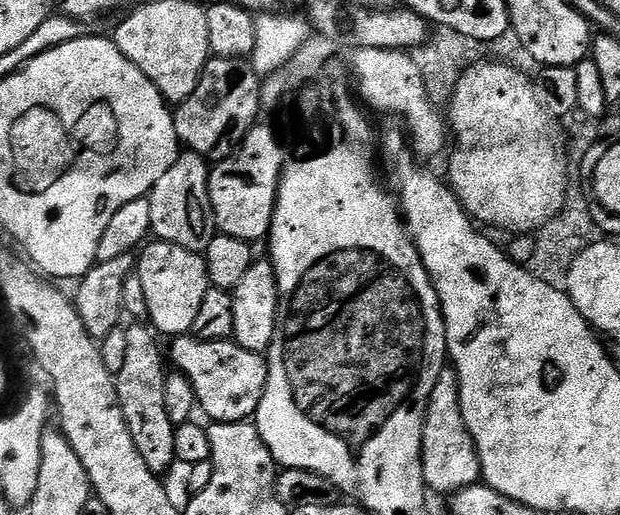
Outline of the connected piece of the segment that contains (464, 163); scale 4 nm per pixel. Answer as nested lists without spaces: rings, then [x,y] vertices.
[[[506,61],[488,62],[469,64],[459,74],[449,96],[448,123],[454,126],[454,152],[450,155],[448,183],[467,215],[479,224],[495,227],[502,233],[534,233],[562,212],[568,186],[566,163],[550,128],[552,116],[536,101],[531,76],[521,75]]]

